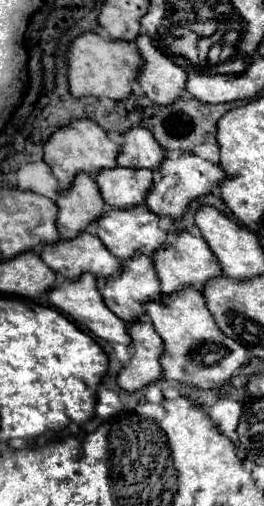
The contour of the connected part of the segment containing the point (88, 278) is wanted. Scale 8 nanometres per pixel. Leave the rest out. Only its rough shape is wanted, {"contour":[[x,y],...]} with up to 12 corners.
{"contour":[[85,273],[47,293],[107,343],[131,347],[125,321],[105,305]]}

